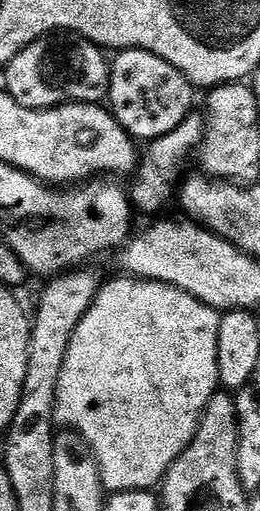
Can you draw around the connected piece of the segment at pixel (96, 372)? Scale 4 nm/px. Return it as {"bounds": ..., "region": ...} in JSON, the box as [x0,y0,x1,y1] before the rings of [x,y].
{"bounds":[53,278,222,494],"region":[[[136,278],[121,279],[125,280],[106,279],[102,283],[91,310],[87,310],[79,326],[75,326],[75,334],[71,334],[71,342],[67,346],[67,358],[63,358],[63,370],[59,374],[59,386],[55,390],[53,407],[54,421],[62,429],[77,433],[85,441],[86,448],[101,470],[101,486],[109,494],[156,489],[156,484],[158,487],[164,481],[170,466],[177,461],[179,454],[183,454],[183,450],[187,450],[187,446],[195,438],[207,402],[219,391],[219,322],[222,313],[169,284]]]}

